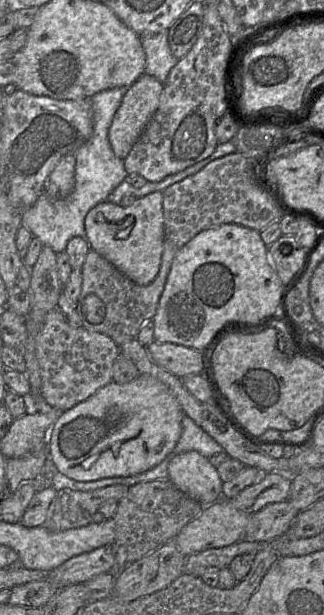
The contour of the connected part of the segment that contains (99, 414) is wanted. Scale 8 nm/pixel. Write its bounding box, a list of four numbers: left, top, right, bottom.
[49,374,184,481]

